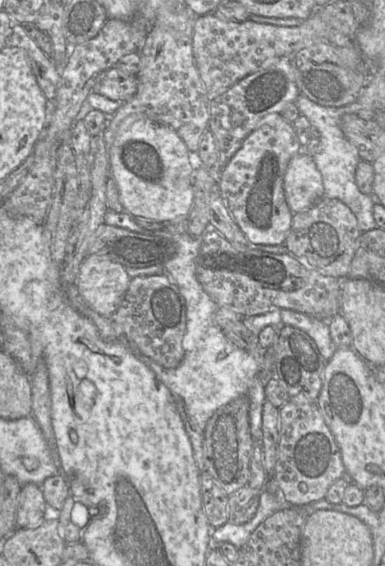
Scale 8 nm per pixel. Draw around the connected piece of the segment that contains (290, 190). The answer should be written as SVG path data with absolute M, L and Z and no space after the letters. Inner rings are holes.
M299 152L290 160L283 189L286 203L293 214L306 211L325 199L322 176L312 156Z

